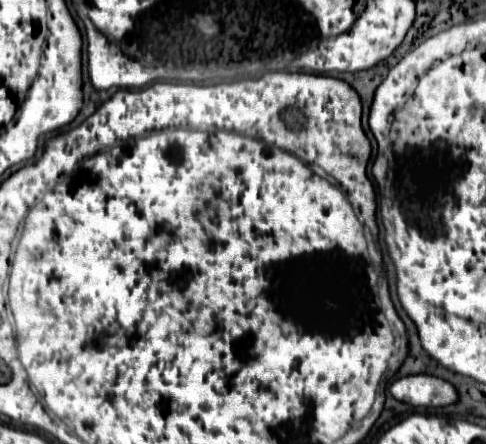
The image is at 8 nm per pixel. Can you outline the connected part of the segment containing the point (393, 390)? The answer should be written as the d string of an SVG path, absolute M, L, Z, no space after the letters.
M428 374L398 378L390 386L390 394L400 402L412 406L428 406L428 408L448 406L458 400L456 388L450 382Z

